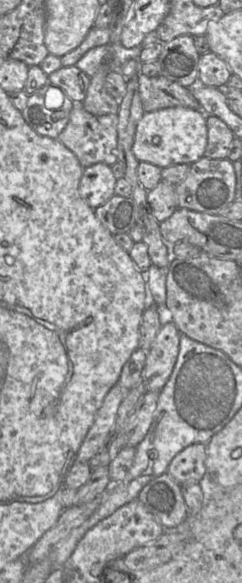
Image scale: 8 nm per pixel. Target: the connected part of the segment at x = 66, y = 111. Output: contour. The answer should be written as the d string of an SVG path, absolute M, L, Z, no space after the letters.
M46 84L28 97L22 116L26 123L38 134L57 138L68 123L70 112L75 104L65 93L62 106L48 109L45 106L45 95L51 84Z

